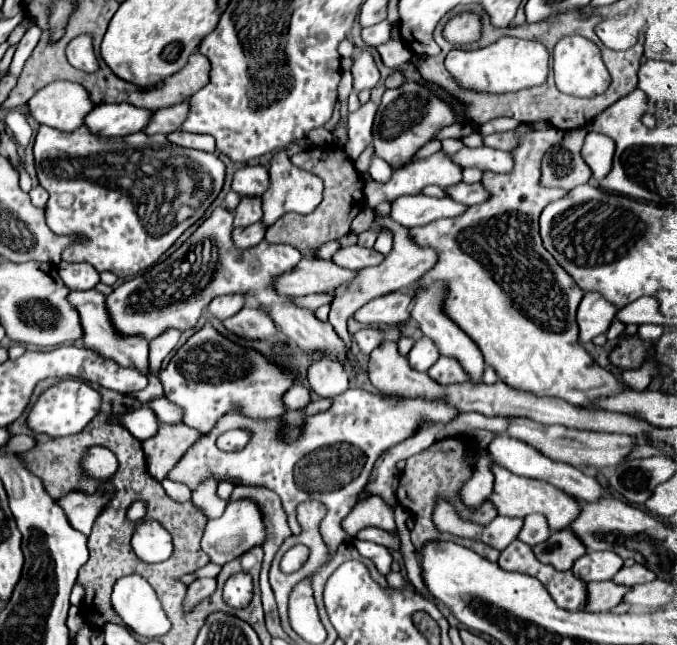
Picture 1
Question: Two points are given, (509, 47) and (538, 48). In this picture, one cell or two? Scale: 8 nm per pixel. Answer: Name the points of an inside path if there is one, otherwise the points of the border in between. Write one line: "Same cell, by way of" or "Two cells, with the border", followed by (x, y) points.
Same cell, by way of (517, 60)

